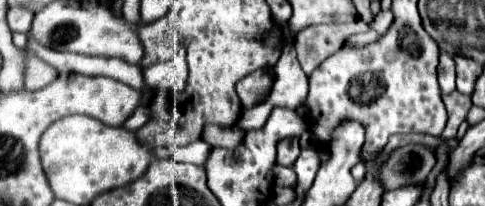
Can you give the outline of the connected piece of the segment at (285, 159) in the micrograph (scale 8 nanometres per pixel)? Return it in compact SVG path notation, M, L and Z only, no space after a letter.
M299 137L285 138L282 142L278 142L278 164L280 166L292 166L298 156L300 156Z

